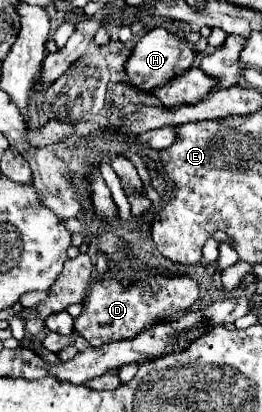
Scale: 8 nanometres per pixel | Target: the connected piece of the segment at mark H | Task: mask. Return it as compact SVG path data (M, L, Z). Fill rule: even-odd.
M156 27L152 31L148 31L134 47L132 47L132 55L124 65L124 81L136 85L142 91L150 91L156 89L158 85L168 83L174 75L184 73L186 69L192 67L194 59L198 57L198 53L194 51L194 45L190 45L186 39L178 37L176 33L170 33L162 27Z

